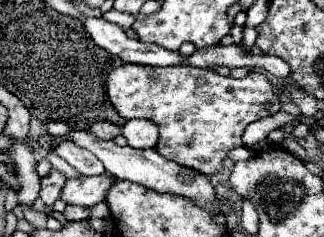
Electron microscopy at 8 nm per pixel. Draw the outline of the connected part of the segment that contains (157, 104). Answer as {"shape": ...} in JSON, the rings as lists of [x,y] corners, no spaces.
{"shape":[[[122,64],[110,72],[108,80],[108,96],[114,104],[116,112],[130,120],[130,118],[148,118],[154,120],[160,128],[160,148],[158,152],[168,160],[174,160],[182,166],[194,168],[202,174],[214,174],[220,170],[220,162],[226,158],[228,150],[242,146],[244,128],[250,122],[260,118],[272,116],[282,108],[280,96],[274,92],[270,80],[250,70],[244,78],[220,76],[214,70],[198,70],[192,66],[168,66],[168,68],[150,68],[150,66],[136,66],[136,64]]]}

